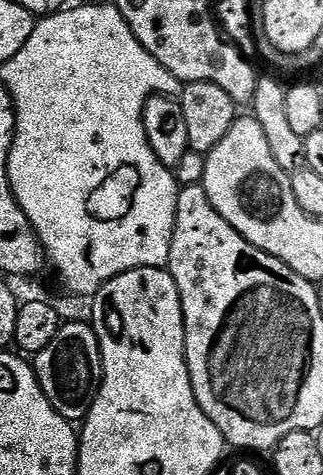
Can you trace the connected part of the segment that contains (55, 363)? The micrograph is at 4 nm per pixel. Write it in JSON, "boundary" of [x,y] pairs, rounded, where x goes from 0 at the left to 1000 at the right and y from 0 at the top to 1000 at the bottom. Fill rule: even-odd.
{"boundary":[[[204,674],[170,714],[158,714],[158,722],[146,722],[146,731],[111,745],[108,775],[146,840],[158,840],[158,857],[170,857],[170,865],[183,865],[183,874],[217,891],[260,888],[307,832],[313,792],[325,779],[307,714],[285,682],[272,674]]]}

